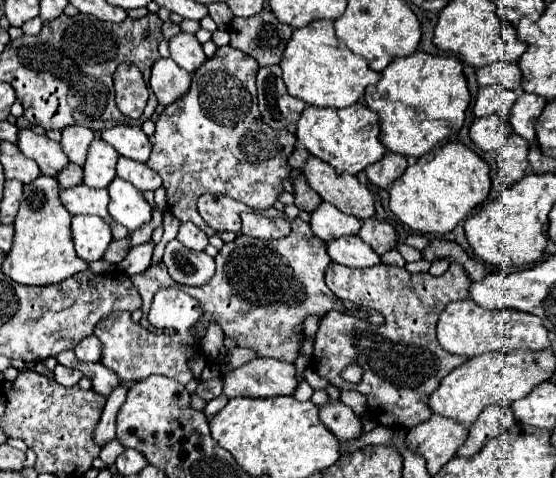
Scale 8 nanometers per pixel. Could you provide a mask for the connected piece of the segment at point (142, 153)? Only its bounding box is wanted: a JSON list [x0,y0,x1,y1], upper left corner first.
[99,126,151,162]

